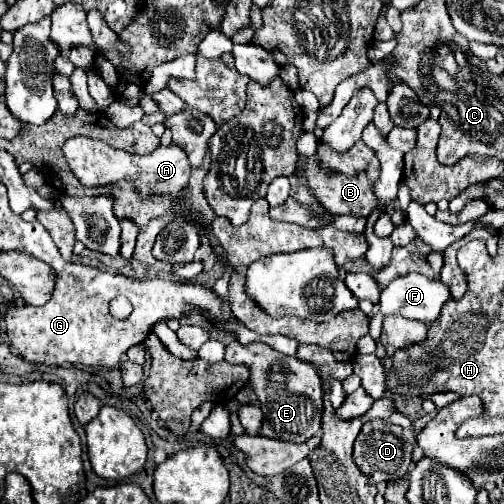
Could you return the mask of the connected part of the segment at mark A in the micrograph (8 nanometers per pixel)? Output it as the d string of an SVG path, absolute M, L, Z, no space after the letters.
M76 136L76 138L66 140L62 150L64 150L64 158L66 158L70 170L76 174L76 178L82 182L82 186L88 186L88 188L100 188L106 184L128 180L144 196L150 192L178 194L188 184L190 172L192 172L186 152L182 148L176 148L176 144L160 146L148 156L138 156L138 154L130 154L124 150L114 150L112 146L108 146L106 142L100 142L100 140Z

